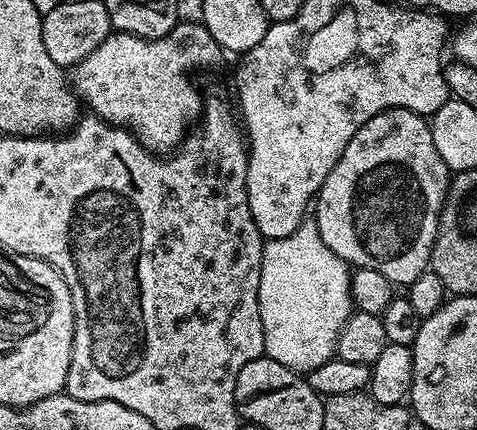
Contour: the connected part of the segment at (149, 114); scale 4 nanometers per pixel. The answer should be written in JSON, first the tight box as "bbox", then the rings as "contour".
{"bbox":[69,20,221,156],"contour":[[[180,20],[171,33],[160,38],[138,38],[132,34],[113,32],[85,60],[73,67],[69,74],[69,82],[80,103],[87,106],[92,115],[102,118],[113,126],[121,126],[130,130],[139,143],[147,150],[154,150],[160,156],[166,156],[183,141],[185,135],[192,129],[193,123],[202,115],[205,105],[204,95],[199,95],[191,73],[198,66],[211,66],[221,57],[217,40],[209,36],[202,21],[184,22]]]}

